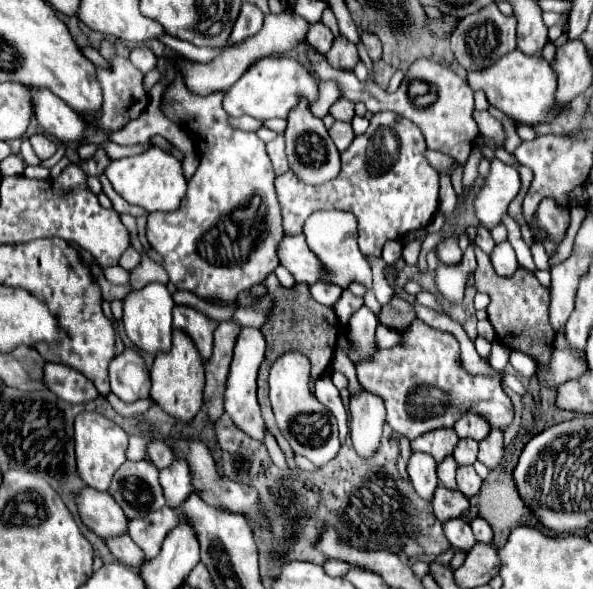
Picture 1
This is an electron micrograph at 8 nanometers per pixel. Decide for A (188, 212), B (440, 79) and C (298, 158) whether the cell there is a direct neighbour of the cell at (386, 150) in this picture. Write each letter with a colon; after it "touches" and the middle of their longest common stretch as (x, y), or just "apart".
A: touches (279, 206)
B: touches (409, 121)
C: touches (320, 183)

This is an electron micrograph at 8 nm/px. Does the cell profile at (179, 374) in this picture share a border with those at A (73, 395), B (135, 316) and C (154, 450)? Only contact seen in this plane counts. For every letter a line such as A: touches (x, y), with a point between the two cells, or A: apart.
A: apart
B: touches (170, 346)
C: apart

